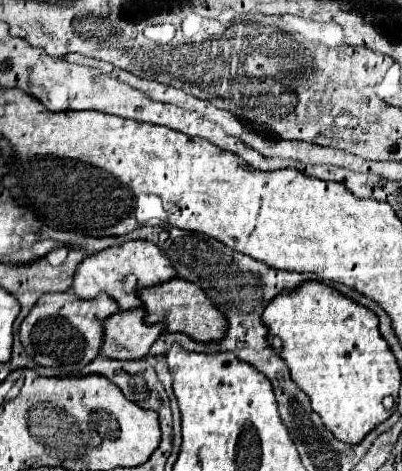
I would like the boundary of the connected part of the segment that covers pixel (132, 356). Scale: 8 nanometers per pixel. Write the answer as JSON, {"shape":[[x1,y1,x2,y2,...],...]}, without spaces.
{"shape":[[143,309,119,311,115,317,109,317,105,325,103,355,119,361,143,359,159,335,165,333,165,325,147,325,145,317,147,313]]}

